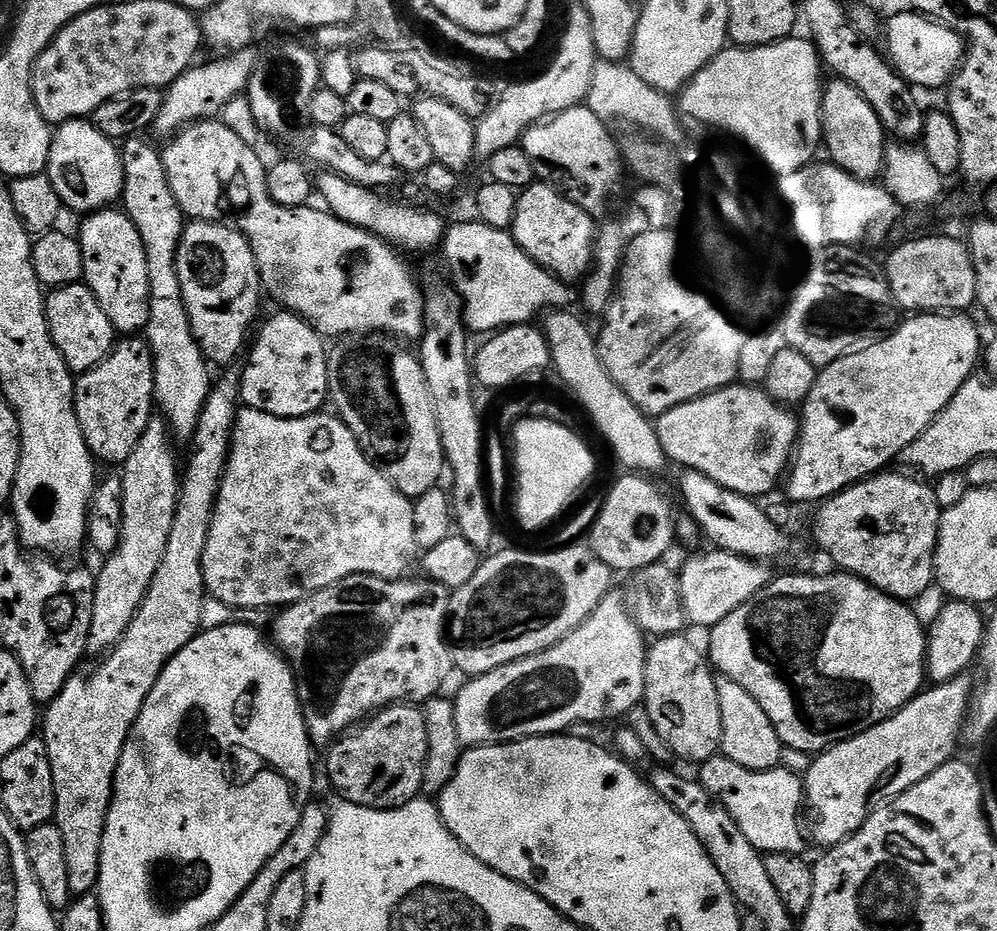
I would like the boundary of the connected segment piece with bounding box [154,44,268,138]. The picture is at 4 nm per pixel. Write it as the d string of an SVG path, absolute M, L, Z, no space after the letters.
M253 44L242 51L225 55L217 64L197 63L186 69L164 92L162 110L158 110L154 132L163 138L171 138L183 132L189 124L219 117L226 104L247 89L249 78L265 63L267 56L258 44Z

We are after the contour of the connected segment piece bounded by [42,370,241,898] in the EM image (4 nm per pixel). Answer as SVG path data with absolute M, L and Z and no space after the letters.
M228 370L208 396L200 415L198 430L190 441L192 457L188 469L182 472L180 497L176 503L174 526L166 542L166 554L148 587L142 606L126 634L103 657L104 660L89 676L71 676L62 686L62 694L47 705L42 716L42 739L48 747L48 757L54 778L56 815L54 823L62 830L66 850L66 878L73 897L91 893L100 873L102 834L106 814L112 801L112 779L124 749L128 732L138 718L154 682L164 667L201 631L200 614L206 593L201 572L202 550L208 537L212 511L228 450L232 446L232 427L240 399L240 372Z

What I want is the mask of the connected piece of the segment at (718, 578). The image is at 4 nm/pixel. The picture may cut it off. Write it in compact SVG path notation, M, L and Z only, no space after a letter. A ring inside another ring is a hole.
M711 551L706 553L705 556L696 556L693 560L686 561L684 569L679 569L678 572L680 593L682 594L687 623L689 625L697 624L704 630L710 630L718 622L722 622L722 618L734 614L734 610L738 610L738 606L750 602L750 598L758 595L770 582L770 575L768 576L769 565L767 563L759 560L747 560L744 556L735 556L733 552Z

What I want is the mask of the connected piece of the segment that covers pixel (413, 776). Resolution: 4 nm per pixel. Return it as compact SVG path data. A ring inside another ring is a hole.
M407 702L389 704L327 749L328 780L341 800L378 810L401 808L421 795L427 749L423 711Z

